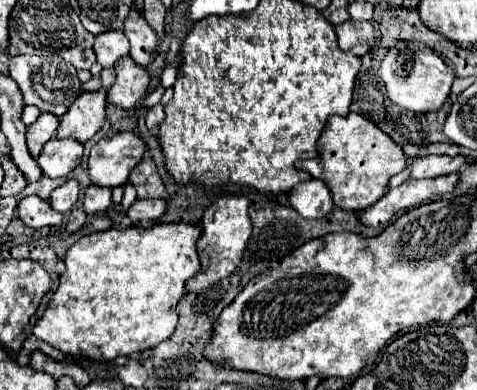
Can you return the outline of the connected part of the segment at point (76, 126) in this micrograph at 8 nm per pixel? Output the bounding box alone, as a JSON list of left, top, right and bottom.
[57,89,107,143]

